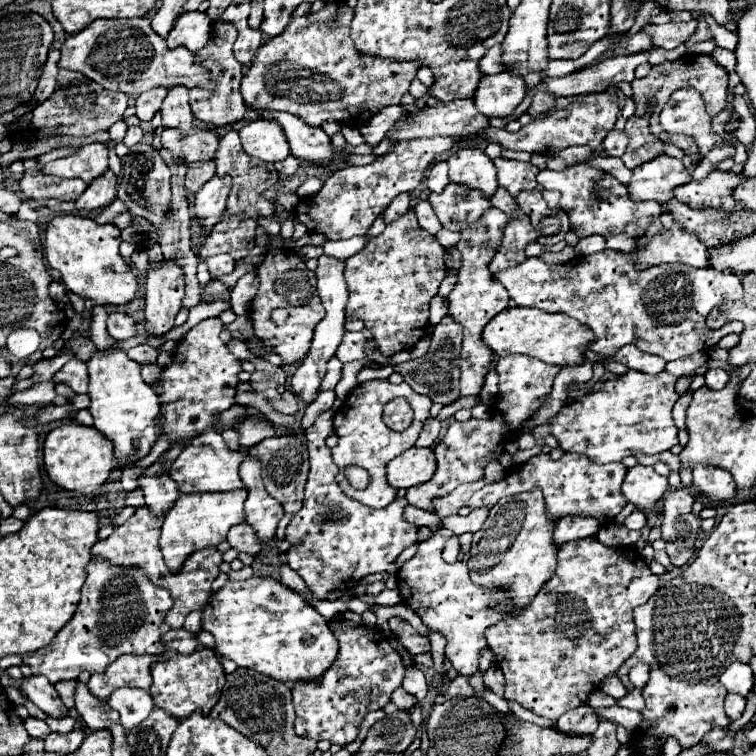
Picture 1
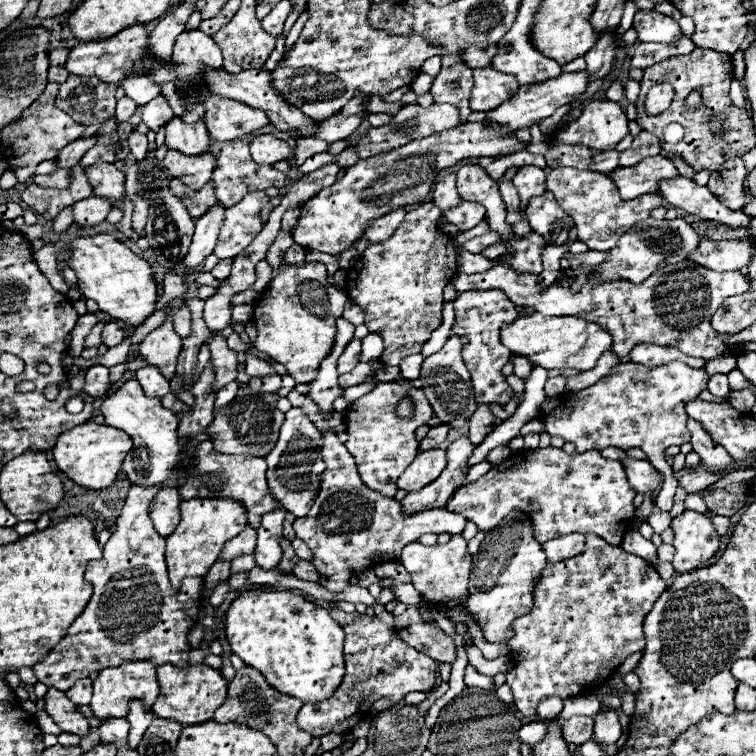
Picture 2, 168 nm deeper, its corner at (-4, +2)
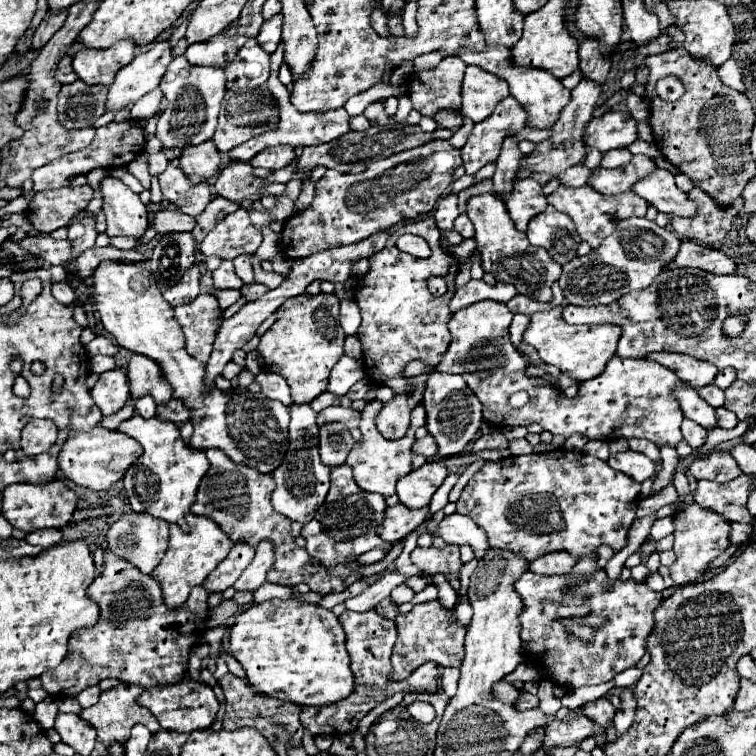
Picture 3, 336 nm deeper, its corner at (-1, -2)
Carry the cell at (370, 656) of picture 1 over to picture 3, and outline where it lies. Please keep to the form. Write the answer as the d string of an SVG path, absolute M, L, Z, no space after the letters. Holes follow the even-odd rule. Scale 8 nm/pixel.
M344 610L342 616L338 618L344 632L346 632L346 650L350 654L352 660L352 672L356 678L356 686L354 692L346 698L340 700L338 704L330 704L326 708L302 708L300 712L300 720L302 726L306 730L310 730L314 736L338 736L338 734L350 734L358 728L358 722L372 710L376 708L380 702L384 702L386 698L394 696L396 692L412 692L414 688L422 686L424 692L434 694L438 690L438 676L440 676L440 666L434 662L426 662L422 668L418 668L412 676L408 676L402 682L392 682L386 678L386 656L388 654L388 672L390 672L390 652L394 648L398 630L394 620L388 620L380 614L376 614L374 610L368 612L350 612Z

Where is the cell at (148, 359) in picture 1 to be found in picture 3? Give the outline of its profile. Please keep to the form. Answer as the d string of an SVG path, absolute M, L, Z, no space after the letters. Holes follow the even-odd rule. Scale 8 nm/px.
M144 396L142 400L136 400L134 406L136 406L138 416L142 416L142 418L154 418L156 416L156 404L148 396Z

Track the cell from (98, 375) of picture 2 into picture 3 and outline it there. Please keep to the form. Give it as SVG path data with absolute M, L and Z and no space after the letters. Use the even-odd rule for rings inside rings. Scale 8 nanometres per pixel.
M110 370L100 374L96 386L92 388L92 398L102 410L102 416L116 414L128 400L128 380L122 370Z

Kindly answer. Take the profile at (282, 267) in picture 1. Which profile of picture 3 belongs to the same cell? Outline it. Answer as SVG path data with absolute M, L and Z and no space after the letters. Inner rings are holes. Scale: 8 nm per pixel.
M334 294L298 296L286 300L278 308L278 320L260 338L258 352L264 358L266 370L280 374L292 392L294 404L310 404L328 388L328 376L334 364L344 354L344 332L338 322L340 300Z

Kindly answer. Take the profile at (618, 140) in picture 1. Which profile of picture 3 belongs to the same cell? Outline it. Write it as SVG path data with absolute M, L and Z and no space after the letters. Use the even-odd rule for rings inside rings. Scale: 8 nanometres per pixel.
M574 166L574 168L568 168L564 174L558 176L560 184L562 186L568 186L568 188L578 188L578 186L584 186L588 182L588 176L590 176L590 168L586 166Z

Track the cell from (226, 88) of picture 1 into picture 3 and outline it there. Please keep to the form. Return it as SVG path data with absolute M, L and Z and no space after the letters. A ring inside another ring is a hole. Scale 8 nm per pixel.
M264 86L252 88L252 90L246 90L244 94L228 90L224 100L222 100L222 112L220 112L218 128L216 128L212 142L216 144L216 148L220 152L228 152L254 136L260 136L268 130L278 128L278 120L280 120L280 108L278 108L278 102L268 88L264 88Z

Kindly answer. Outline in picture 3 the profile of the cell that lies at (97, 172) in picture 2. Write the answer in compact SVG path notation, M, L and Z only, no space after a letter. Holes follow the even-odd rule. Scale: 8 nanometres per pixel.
M104 178L100 184L104 194L102 212L106 216L106 234L112 236L130 236L140 240L148 228L146 206L140 196L134 194L126 184L118 178Z

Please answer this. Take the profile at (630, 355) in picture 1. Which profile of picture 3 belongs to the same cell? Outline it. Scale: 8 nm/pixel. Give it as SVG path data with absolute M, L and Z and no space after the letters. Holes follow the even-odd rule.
M654 352L648 356L648 360L654 360L672 372L678 374L678 378L692 388L702 388L706 384L712 384L718 368L710 362L700 362L696 358L690 358L686 354L672 354L672 352Z

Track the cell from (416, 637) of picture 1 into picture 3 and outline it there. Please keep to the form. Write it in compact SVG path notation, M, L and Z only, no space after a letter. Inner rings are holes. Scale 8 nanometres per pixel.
M440 600L416 604L407 614L399 614L395 619L398 629L398 640L392 650L392 672L390 680L404 680L424 662L436 662L440 666L460 668L464 660L464 636L466 628L458 624L458 620L448 620L450 610L446 610Z

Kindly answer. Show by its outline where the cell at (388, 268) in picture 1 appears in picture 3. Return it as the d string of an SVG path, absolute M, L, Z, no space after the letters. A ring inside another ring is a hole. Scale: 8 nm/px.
M428 216L424 220L402 226L400 230L390 234L386 246L380 252L376 252L374 256L370 256L370 272L360 280L360 284L356 288L356 302L358 302L360 314L362 314L362 324L356 332L356 336L362 342L364 366L368 370L366 376L372 384L390 386L394 390L394 400L386 402L384 408L380 410L380 414L376 416L376 426L386 438L402 438L406 434L408 422L410 422L410 412L414 406L418 406L422 402L422 392L424 392L428 374L436 370L442 354L446 352L446 348L452 340L446 324L452 316L448 304L450 304L456 288L452 282L454 276L448 276L448 274L454 272L452 268L456 268L456 266L458 266L458 260L454 260L452 254L448 254L440 248L440 232L434 224L434 218ZM408 232L418 234L428 242L428 246L432 250L430 258L420 260L420 258L414 258L414 256L396 248L396 240ZM430 272L438 272L440 276L444 276L448 280L448 292L440 298L436 298L428 292L426 278ZM412 360L422 360L428 366L428 370L424 374L420 374L418 378L410 380L410 382L414 382L416 392L412 396L406 396L404 386L402 386L406 382L404 368Z

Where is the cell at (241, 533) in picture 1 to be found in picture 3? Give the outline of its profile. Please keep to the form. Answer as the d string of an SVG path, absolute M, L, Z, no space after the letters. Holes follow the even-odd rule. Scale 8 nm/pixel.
M234 544L230 554L226 556L226 560L222 560L218 564L218 568L214 568L208 574L208 578L202 582L202 586L210 594L224 592L240 578L240 574L248 568L252 558L254 558L254 548L246 548L246 544Z

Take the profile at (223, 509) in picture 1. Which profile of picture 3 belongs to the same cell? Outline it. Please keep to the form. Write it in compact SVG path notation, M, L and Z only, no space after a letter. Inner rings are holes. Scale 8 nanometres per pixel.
M186 516L186 522L190 526L190 532L182 532L178 526L170 526L170 540L168 540L168 550L158 564L158 568L152 572L154 580L162 588L162 596L168 608L180 608L194 586L200 586L204 578L228 556L232 544L226 540L226 534L214 524L214 520L206 520L206 516Z

